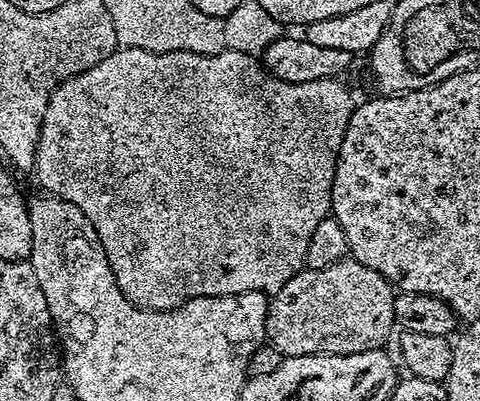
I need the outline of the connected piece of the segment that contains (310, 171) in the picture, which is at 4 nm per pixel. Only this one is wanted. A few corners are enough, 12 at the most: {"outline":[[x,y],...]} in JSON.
{"outline":[[118,47],[31,173],[140,309],[272,295],[355,108]]}

